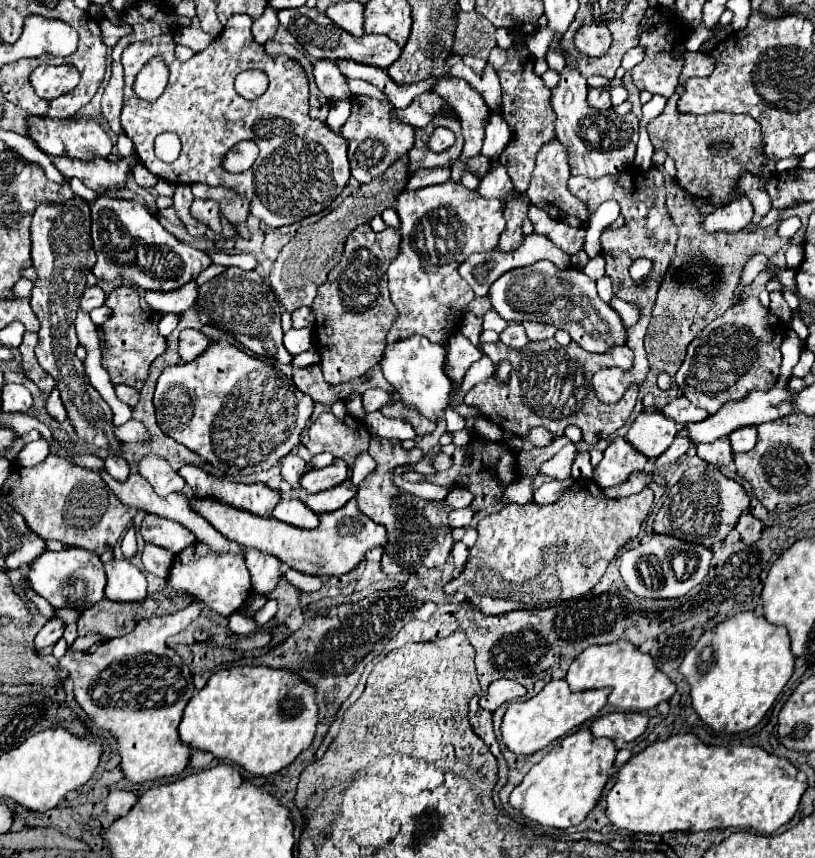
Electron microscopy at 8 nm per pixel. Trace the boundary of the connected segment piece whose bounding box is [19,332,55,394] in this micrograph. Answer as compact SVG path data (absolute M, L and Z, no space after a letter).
M25 332L23 342L21 342L21 346L19 346L21 364L23 364L23 370L25 370L25 376L27 376L29 380L33 380L33 382L39 386L41 392L49 394L49 392L53 390L55 382L53 382L53 378L37 364L35 354L33 354L33 346L35 346L35 344L37 344L37 334Z

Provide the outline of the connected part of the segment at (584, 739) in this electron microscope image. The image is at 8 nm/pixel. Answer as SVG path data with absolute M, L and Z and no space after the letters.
M577 730L557 742L545 758L535 764L523 782L511 792L509 804L527 818L553 828L577 826L595 808L605 784L607 770L615 762L617 748L609 738L595 738L589 730Z

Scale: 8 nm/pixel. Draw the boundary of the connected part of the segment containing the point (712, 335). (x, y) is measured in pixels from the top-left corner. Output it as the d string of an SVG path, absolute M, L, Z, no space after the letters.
M747 296L721 318L715 318L701 336L689 344L687 356L675 374L675 382L685 398L705 408L709 414L715 414L719 406L729 400L741 400L751 390L769 388L779 374L779 346L783 336L785 324L781 330L781 320L763 308L755 296Z

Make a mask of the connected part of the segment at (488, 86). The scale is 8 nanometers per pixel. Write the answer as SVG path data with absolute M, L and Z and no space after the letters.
M459 61L450 69L449 76L462 78L467 81L471 87L483 96L491 111L499 112L502 91L498 74L491 64L488 63L482 74L478 75L471 68Z

